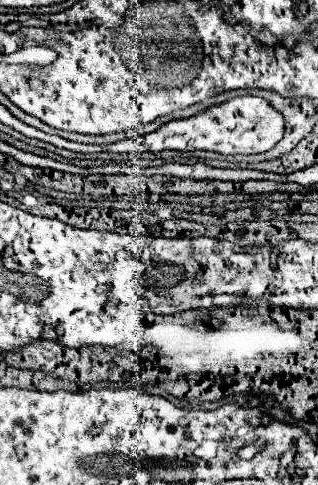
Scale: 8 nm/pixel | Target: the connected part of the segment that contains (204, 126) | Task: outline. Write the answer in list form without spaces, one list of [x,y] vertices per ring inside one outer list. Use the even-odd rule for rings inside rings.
[[[239,96],[223,104],[215,104],[195,116],[171,120],[147,136],[135,138],[139,140],[137,146],[133,146],[133,140],[107,144],[107,152],[143,152],[143,144],[145,144],[151,152],[211,150],[219,154],[259,154],[271,150],[283,138],[283,130],[285,130],[283,116],[265,98]]]

